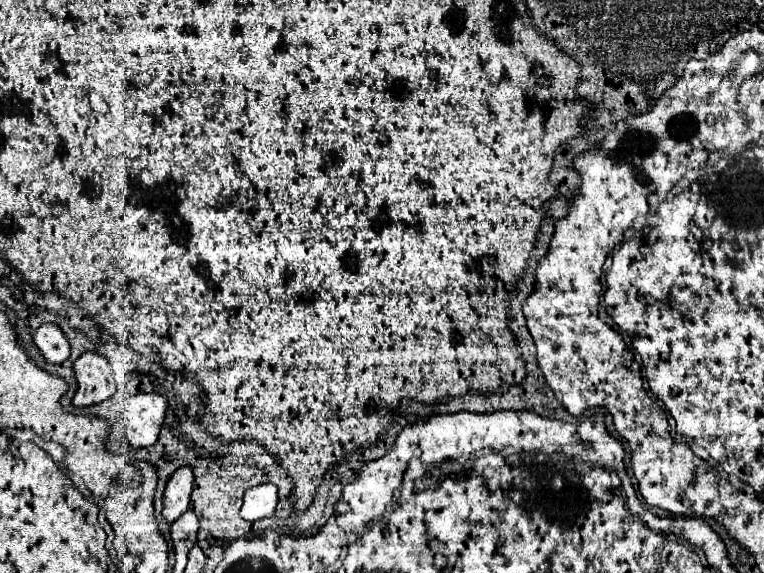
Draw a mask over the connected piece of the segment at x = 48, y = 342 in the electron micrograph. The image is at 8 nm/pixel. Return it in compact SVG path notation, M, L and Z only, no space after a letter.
M42 324L32 338L46 362L50 364L60 364L70 356L70 344L56 324Z

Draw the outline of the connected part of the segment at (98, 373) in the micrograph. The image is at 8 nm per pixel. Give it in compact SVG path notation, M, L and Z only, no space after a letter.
M84 352L72 364L72 370L78 382L78 390L72 398L74 406L92 406L110 398L116 392L112 366L104 356L96 352Z

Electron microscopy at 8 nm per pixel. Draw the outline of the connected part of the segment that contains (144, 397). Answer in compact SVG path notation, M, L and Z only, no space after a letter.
M136 394L126 400L122 408L124 432L132 448L152 446L158 440L160 426L166 416L166 396L160 394Z

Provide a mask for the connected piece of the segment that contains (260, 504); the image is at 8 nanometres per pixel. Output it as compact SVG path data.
M258 484L244 492L244 504L240 508L240 516L244 520L258 520L272 516L278 504L278 488L274 484Z

